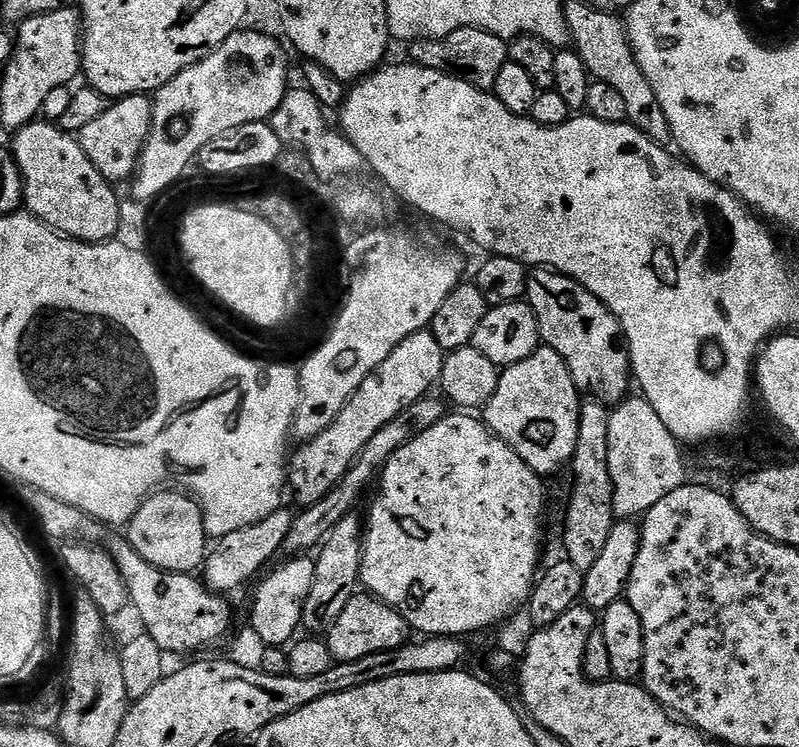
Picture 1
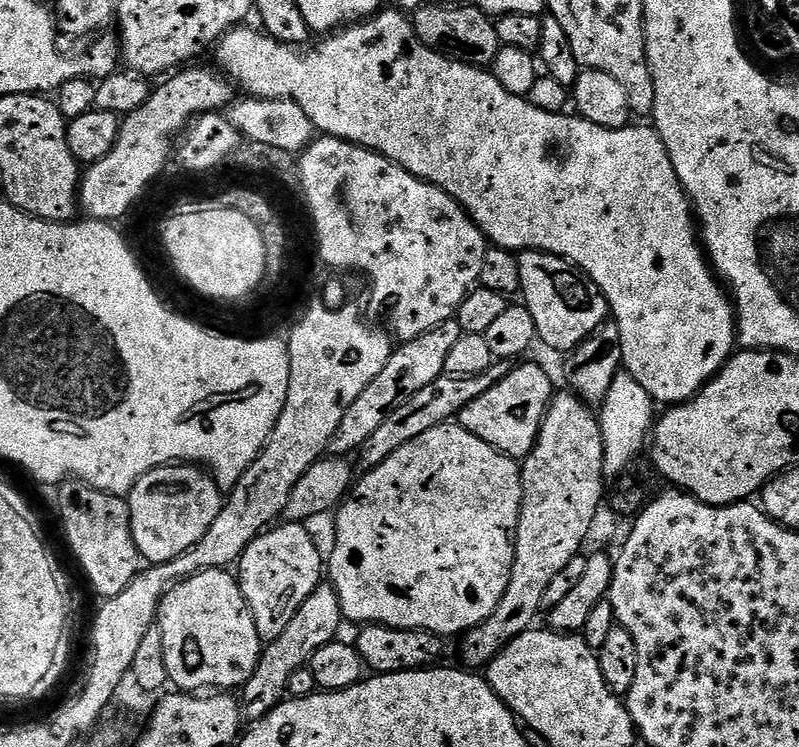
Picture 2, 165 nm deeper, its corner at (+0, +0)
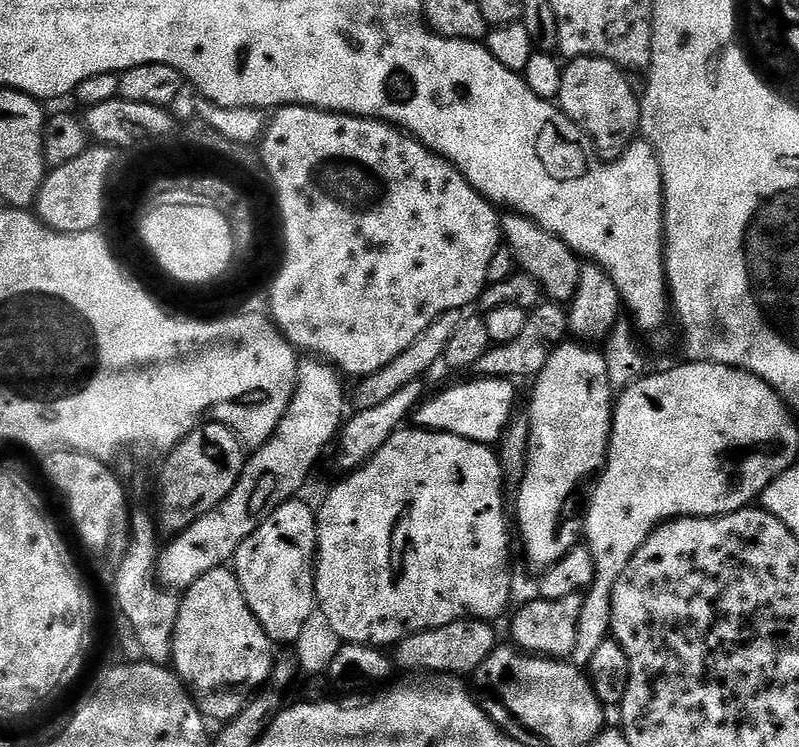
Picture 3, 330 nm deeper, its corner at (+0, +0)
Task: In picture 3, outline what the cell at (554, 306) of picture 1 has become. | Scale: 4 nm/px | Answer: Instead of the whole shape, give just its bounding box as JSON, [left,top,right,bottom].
[500,215,581,302]

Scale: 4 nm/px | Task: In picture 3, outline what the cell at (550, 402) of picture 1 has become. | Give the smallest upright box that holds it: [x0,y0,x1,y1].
[415,378,516,446]

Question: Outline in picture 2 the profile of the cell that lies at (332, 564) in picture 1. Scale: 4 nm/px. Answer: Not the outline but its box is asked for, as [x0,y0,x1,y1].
[238,582,342,722]

